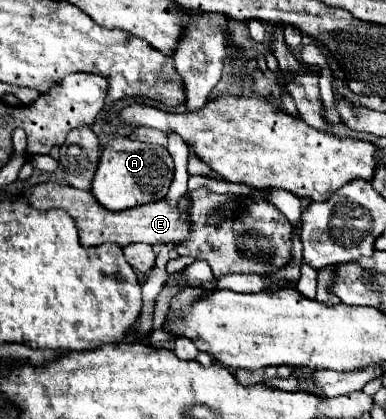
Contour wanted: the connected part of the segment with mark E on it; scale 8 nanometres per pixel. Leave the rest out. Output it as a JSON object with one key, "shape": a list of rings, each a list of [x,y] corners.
{"shape":[[[40,183],[36,187],[30,187],[24,191],[28,197],[28,203],[36,209],[64,209],[76,219],[76,225],[80,229],[80,243],[84,247],[102,245],[102,243],[116,243],[120,247],[130,243],[146,243],[146,245],[178,245],[190,239],[190,207],[180,209],[180,205],[172,205],[168,199],[160,199],[156,203],[138,205],[128,211],[108,211],[104,209],[96,197],[90,191],[74,189],[70,185],[62,183]]]}

